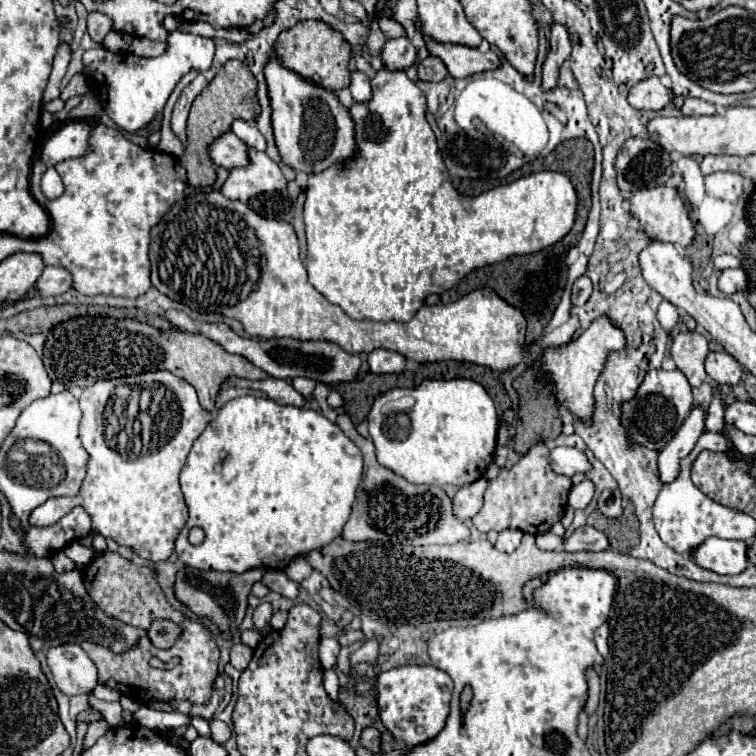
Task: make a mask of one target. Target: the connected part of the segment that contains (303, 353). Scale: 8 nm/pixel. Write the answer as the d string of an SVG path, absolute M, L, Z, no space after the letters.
M169 310L165 314L165 318L181 328L181 330L189 330L189 332L199 332L211 340L215 340L217 344L221 344L227 352L231 354L241 354L245 356L253 366L265 370L269 376L281 378L281 380L295 380L299 376L309 378L313 382L325 384L327 388L333 388L337 384L343 382L353 382L359 374L361 368L361 358L357 354L349 354L345 352L339 344L335 342L323 342L323 340L293 340L293 338L279 338L279 340L251 340L251 338L241 338L237 336L229 326L225 324L201 324L191 320L187 314L177 312L177 310Z

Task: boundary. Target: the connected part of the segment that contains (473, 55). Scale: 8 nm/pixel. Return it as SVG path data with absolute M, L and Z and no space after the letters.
M425 40L425 46L431 56L437 56L445 64L453 78L465 78L499 66L499 58L491 50L481 52L479 48L465 48L461 44L437 44L437 40Z

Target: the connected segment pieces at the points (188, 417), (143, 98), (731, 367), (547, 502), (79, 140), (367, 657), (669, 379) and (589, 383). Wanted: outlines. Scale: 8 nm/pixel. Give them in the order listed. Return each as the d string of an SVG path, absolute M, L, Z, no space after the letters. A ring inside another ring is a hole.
M146 372L125 378L99 380L83 390L79 404L83 410L81 442L89 454L87 476L75 498L47 500L31 514L31 524L51 526L75 506L81 506L91 516L93 530L97 534L103 534L121 546L133 548L141 558L153 562L167 560L173 552L175 538L187 522L187 504L179 490L179 470L185 464L193 442L209 424L211 414L207 410L201 412L193 386L171 372ZM135 384L155 384L155 396L161 398L153 420L153 424L161 424L157 438L153 438L153 452L133 452L133 442L119 442L117 438L107 436L103 428L103 410L109 396L113 396L113 388Z
M171 32L167 44L167 52L159 58L139 58L133 52L109 52L105 48L93 48L83 56L87 80L103 110L121 130L129 134L145 128L157 114L163 112L173 88L189 70L195 68L203 72L213 64L213 38Z
M709 352L705 370L719 386L735 386L743 378L743 366L727 352Z
M539 442L513 468L501 470L497 478L489 480L489 486L485 490L485 504L473 516L473 526L479 532L489 532L489 530L503 532L509 528L513 530L519 528L525 534L537 536L563 518L569 490L571 490L571 480L551 470L549 448L543 442Z
M65 124L45 142L41 160L47 166L55 166L61 160L73 160L73 158L87 156L91 152L89 148L85 148L89 134L91 132L71 132L71 126Z
M377 638L366 640L362 646L350 655L351 666L359 662L368 662L375 664L379 652L379 643Z
M649 370L633 400L621 404L619 420L625 432L629 432L629 442L633 446L645 446L649 450L661 452L661 448L665 448L665 444L677 434L677 428L681 428L685 416L689 416L691 406L693 406L691 386L679 370L671 372Z
M597 318L583 334L579 340L569 342L565 348L557 350L543 350L539 344L533 344L533 350L537 358L541 358L541 366L551 378L555 380L555 396L557 400L563 400L563 404L581 420L589 422L593 414L593 386L595 380L603 368L603 362L609 354L609 350L621 350L625 346L625 336L623 332L613 326L607 318Z

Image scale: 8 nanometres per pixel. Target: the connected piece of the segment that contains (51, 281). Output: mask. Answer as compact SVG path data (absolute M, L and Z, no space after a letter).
M45 266L41 278L37 280L37 290L41 296L57 296L63 294L71 288L73 278L69 276L69 272L65 272L65 268L57 268L57 266Z

